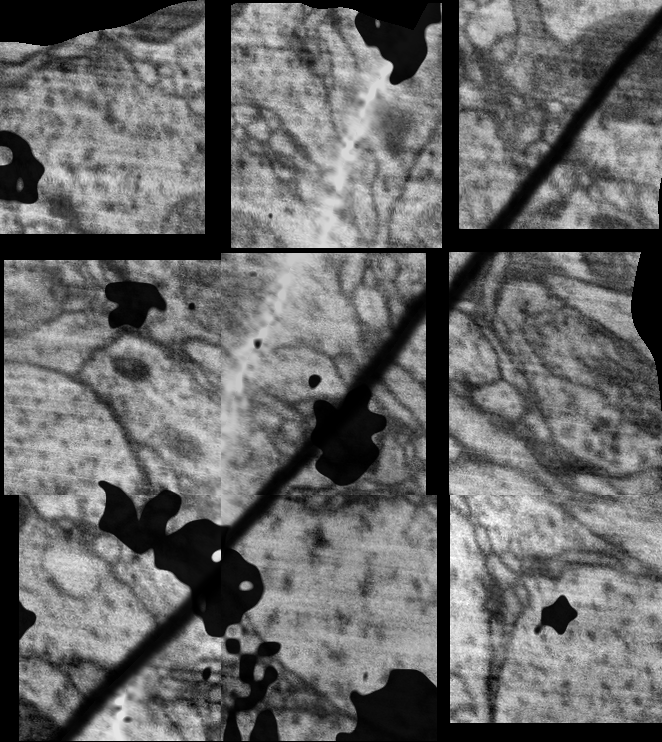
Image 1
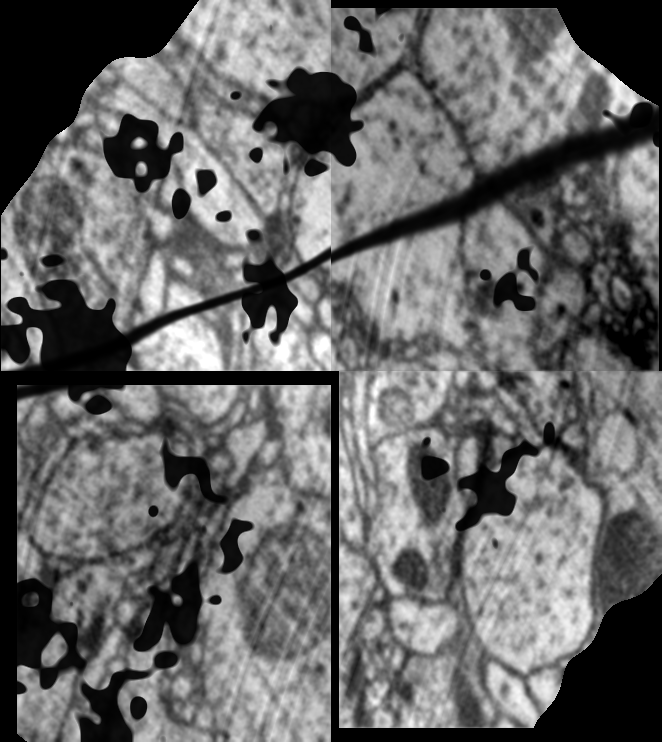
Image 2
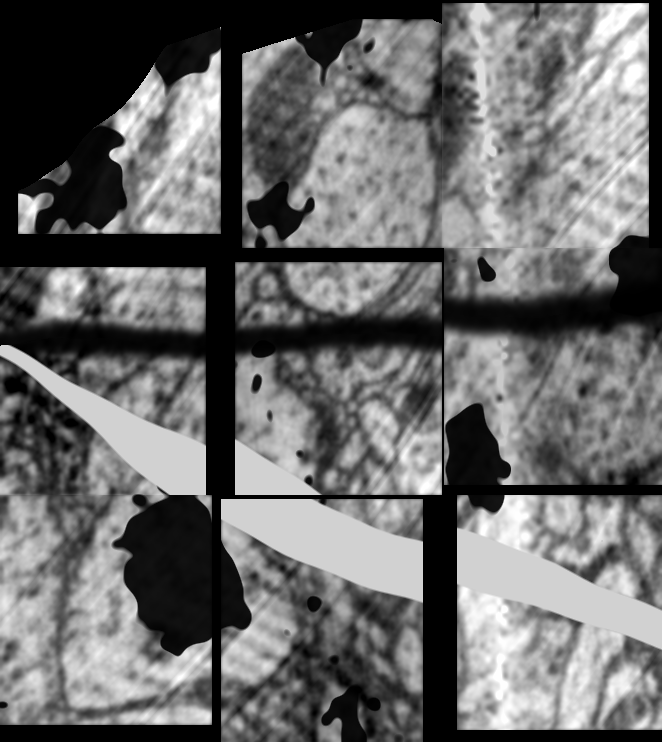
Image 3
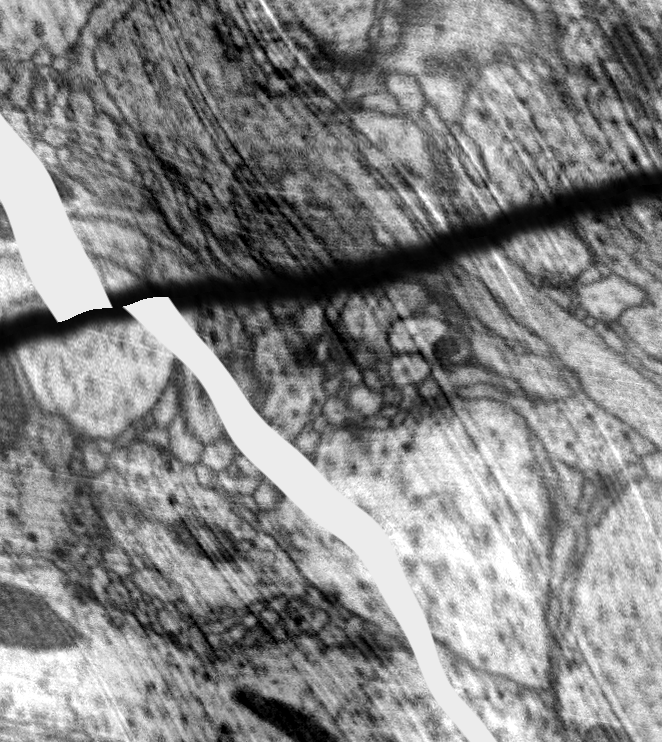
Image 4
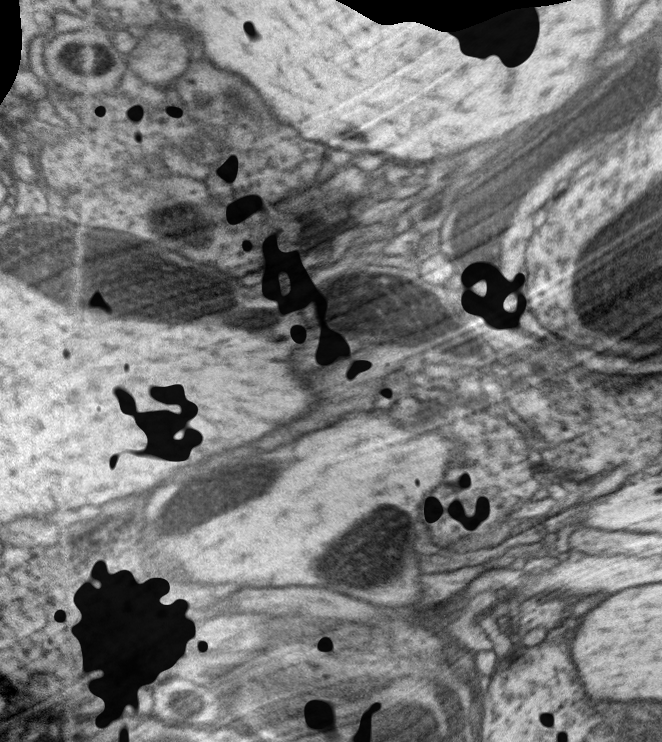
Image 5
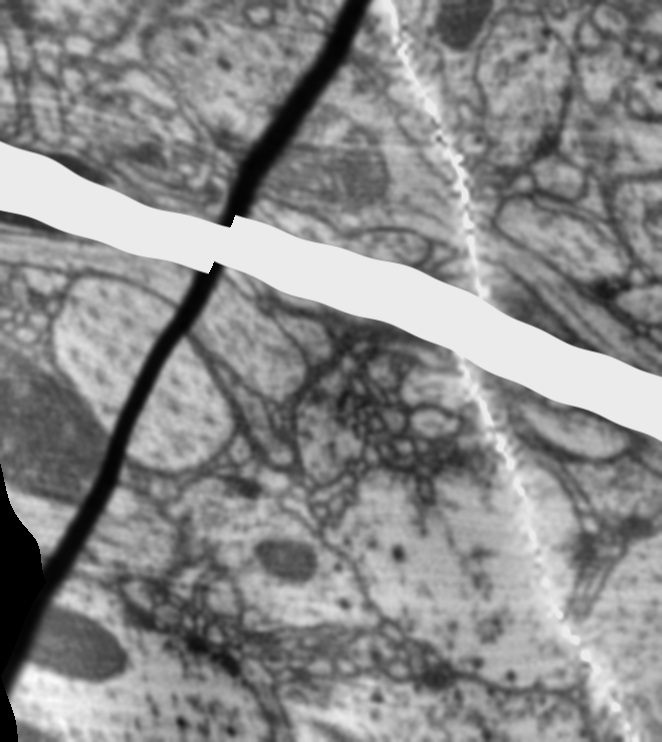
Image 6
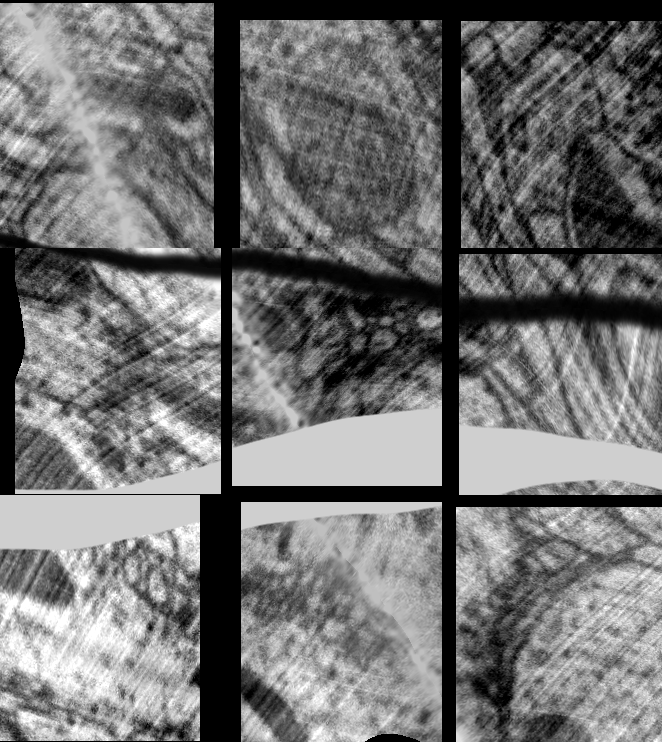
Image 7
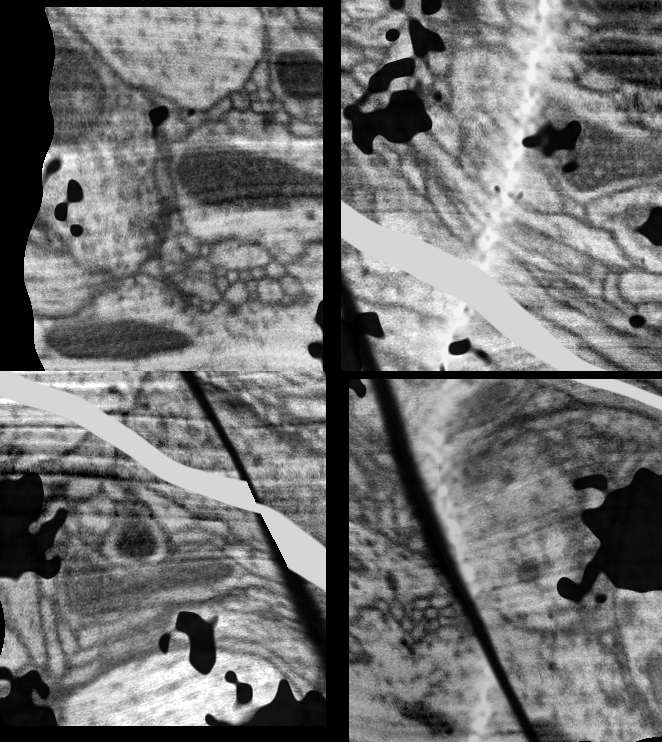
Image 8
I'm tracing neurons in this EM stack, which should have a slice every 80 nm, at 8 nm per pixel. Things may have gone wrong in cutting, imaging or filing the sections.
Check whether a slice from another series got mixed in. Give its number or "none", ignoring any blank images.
5

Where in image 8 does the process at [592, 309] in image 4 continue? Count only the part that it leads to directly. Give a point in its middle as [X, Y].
[640, 288]

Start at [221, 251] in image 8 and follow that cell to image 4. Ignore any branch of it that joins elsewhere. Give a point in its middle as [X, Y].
[153, 582]

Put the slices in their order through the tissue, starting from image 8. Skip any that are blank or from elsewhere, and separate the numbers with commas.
8, 7, 4, 6, 1, 2, 3

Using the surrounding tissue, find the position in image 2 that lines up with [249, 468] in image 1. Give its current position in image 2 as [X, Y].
[392, 385]

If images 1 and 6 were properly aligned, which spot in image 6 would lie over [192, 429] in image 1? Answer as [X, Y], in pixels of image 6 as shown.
[263, 354]

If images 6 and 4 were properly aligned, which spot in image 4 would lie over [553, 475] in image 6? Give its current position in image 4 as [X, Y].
[519, 420]

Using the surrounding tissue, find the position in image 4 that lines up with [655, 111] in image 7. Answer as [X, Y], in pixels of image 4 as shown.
[612, 124]

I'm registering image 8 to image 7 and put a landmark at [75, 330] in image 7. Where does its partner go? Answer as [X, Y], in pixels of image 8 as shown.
[117, 172]

